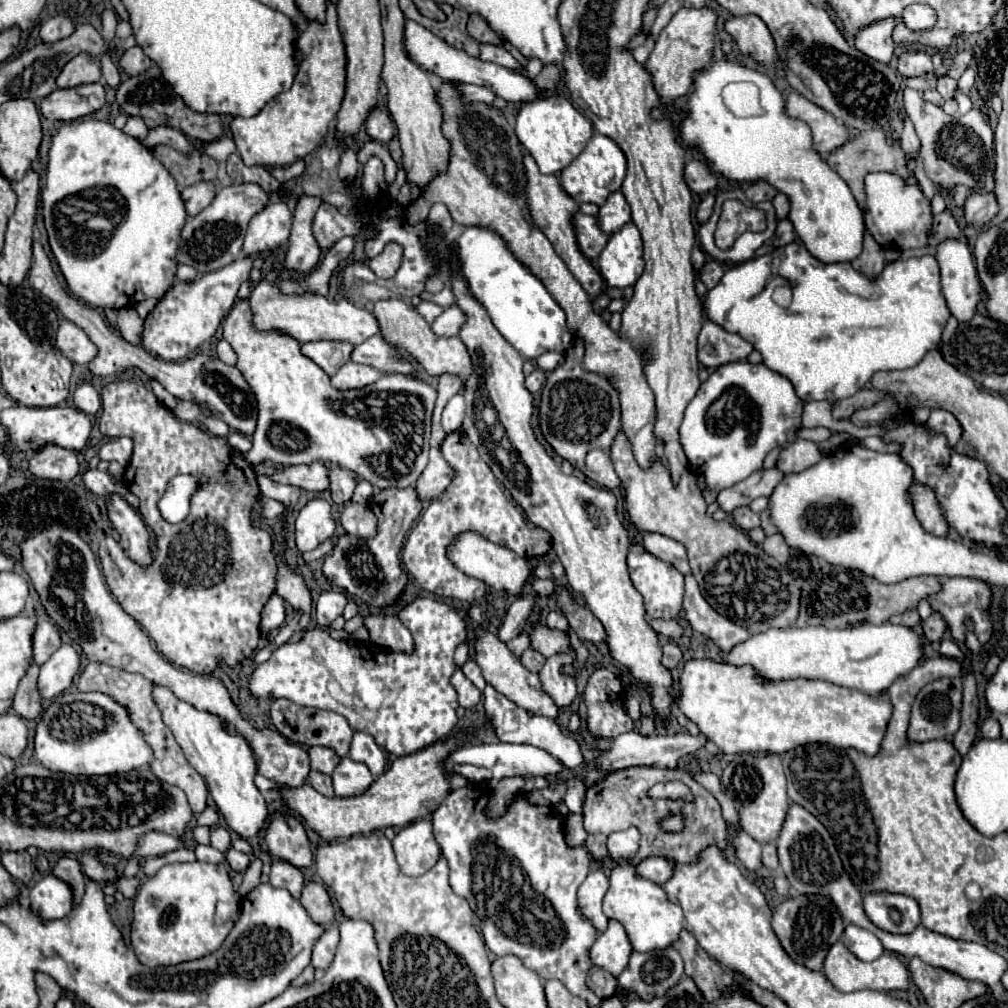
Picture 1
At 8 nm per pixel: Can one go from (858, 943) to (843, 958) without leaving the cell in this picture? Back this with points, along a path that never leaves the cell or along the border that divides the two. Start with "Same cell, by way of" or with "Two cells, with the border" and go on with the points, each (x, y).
Two cells, with the border (840, 940), (861, 961), (875, 961), (875, 959), (878, 959), (886, 952)

